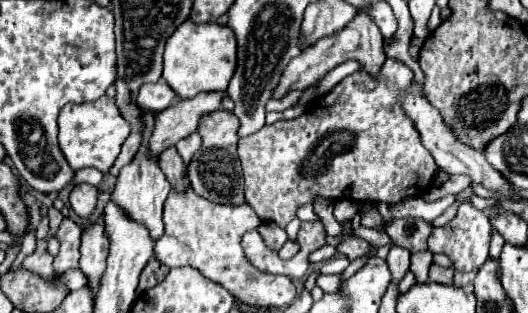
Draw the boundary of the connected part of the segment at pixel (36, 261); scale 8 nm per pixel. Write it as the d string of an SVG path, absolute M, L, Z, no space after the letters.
M46 240L44 242L38 242L38 248L34 254L30 254L24 262L22 262L22 268L24 270L30 270L34 274L38 274L42 280L46 282L52 282L54 280L54 270L52 270L52 256L46 254Z

